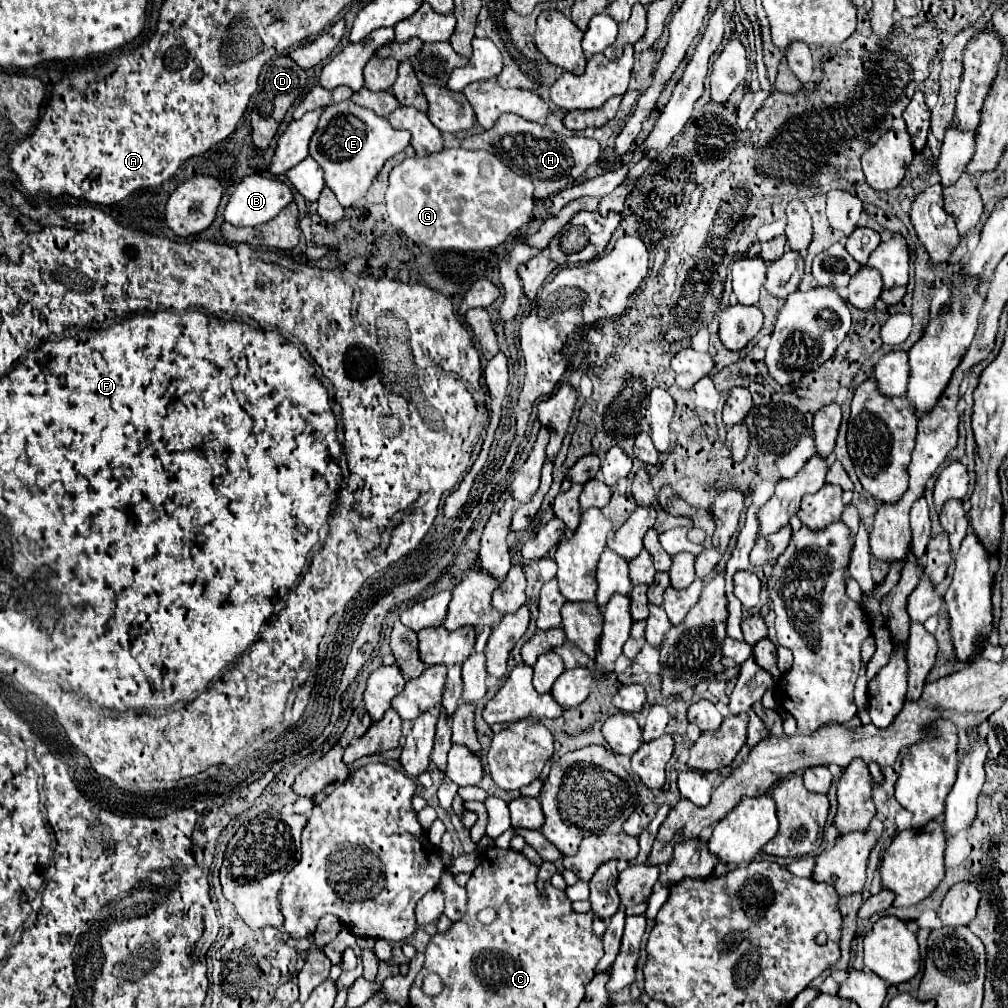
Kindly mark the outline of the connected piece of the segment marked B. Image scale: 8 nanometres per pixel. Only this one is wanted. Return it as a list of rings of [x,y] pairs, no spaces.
[[[250,174],[242,178],[224,210],[226,222],[234,226],[258,226],[272,220],[292,202],[292,190],[282,180]]]

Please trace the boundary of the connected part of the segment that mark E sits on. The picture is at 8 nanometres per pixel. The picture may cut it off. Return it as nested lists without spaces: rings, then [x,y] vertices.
[[[344,100],[324,110],[318,122],[318,130],[310,140],[310,156],[322,166],[326,186],[336,194],[338,202],[348,208],[356,200],[366,196],[384,162],[390,156],[402,152],[408,144],[408,130],[394,130],[386,118],[380,118],[372,110],[356,106],[352,100]]]

